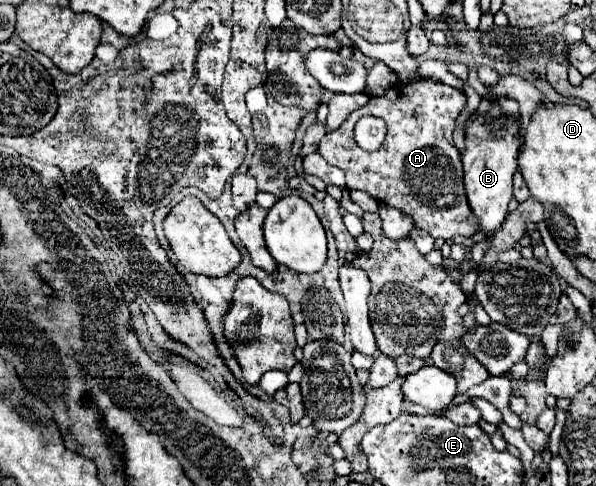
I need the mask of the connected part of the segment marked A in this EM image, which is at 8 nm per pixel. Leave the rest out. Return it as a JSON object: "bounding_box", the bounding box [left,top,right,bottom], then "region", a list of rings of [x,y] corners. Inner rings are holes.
{"bounding_box":[319,79,479,239],"region":[[[415,79],[409,83],[397,83],[385,97],[371,97],[369,103],[357,111],[353,111],[343,125],[327,133],[319,145],[319,153],[329,165],[335,165],[345,171],[347,177],[347,189],[359,189],[369,193],[373,199],[393,205],[405,213],[409,213],[415,219],[415,225],[425,229],[433,239],[453,239],[457,235],[461,237],[473,237],[479,231],[479,221],[473,217],[473,211],[469,207],[465,189],[463,189],[463,167],[461,167],[461,153],[453,143],[453,129],[455,121],[465,109],[465,95],[445,83],[435,83],[429,79]],[[371,111],[381,117],[387,123],[387,137],[379,151],[367,153],[363,151],[355,139],[353,139],[353,127],[363,115],[371,115]]]}

